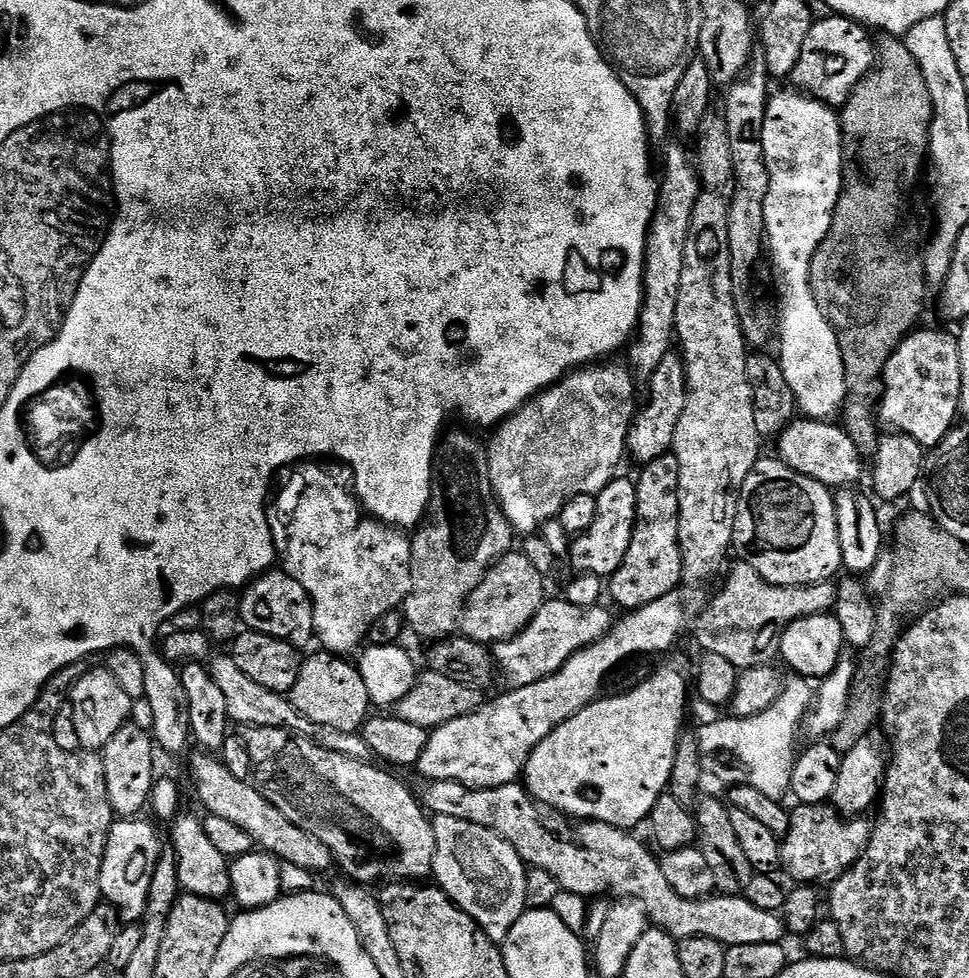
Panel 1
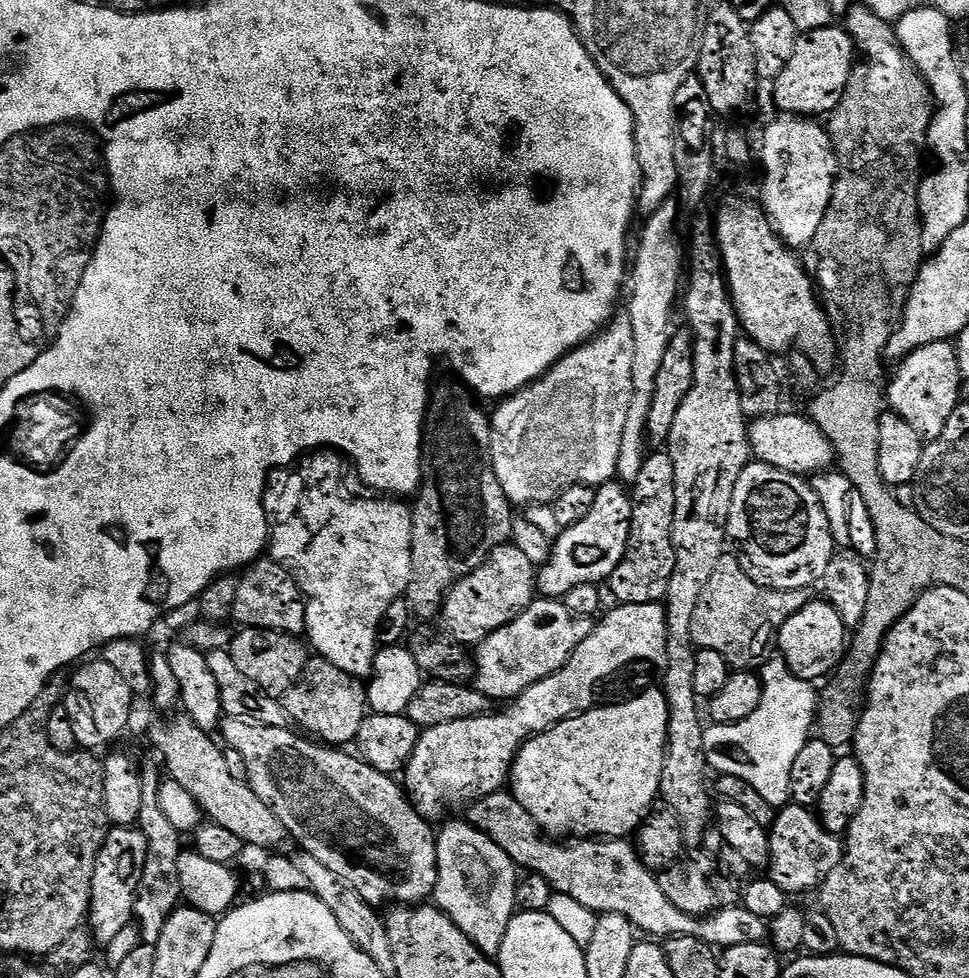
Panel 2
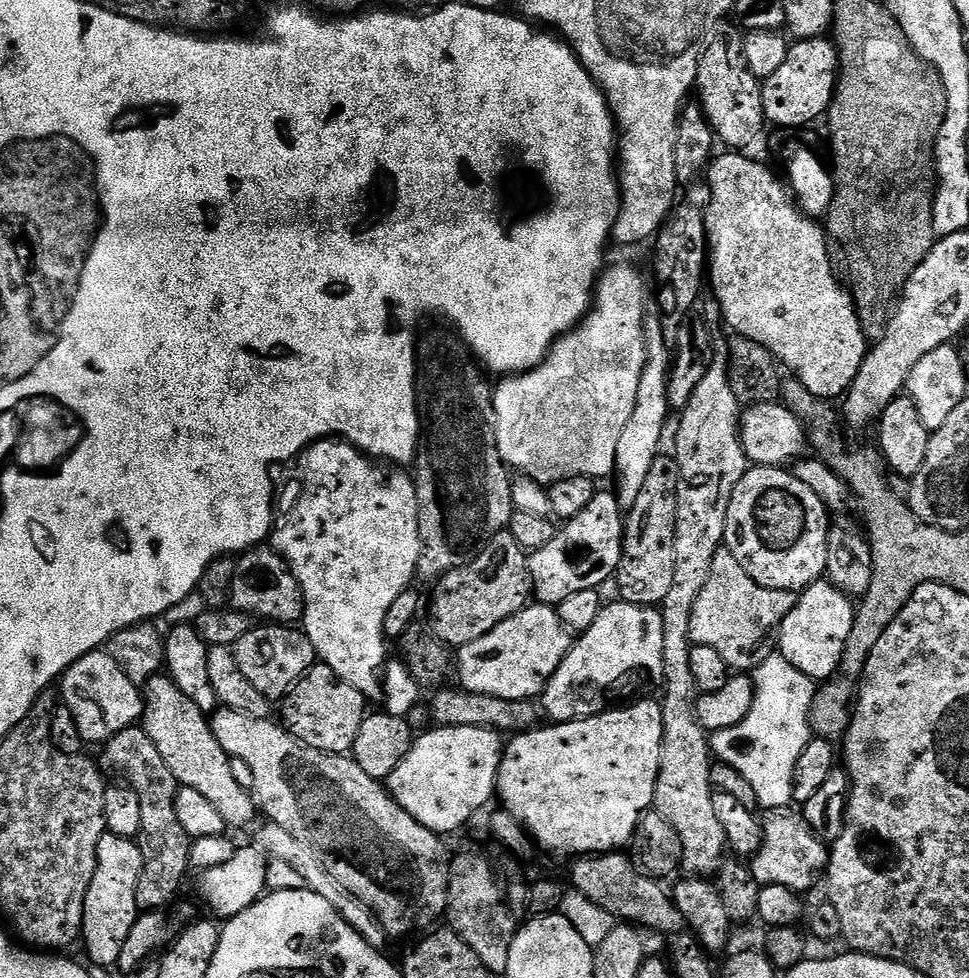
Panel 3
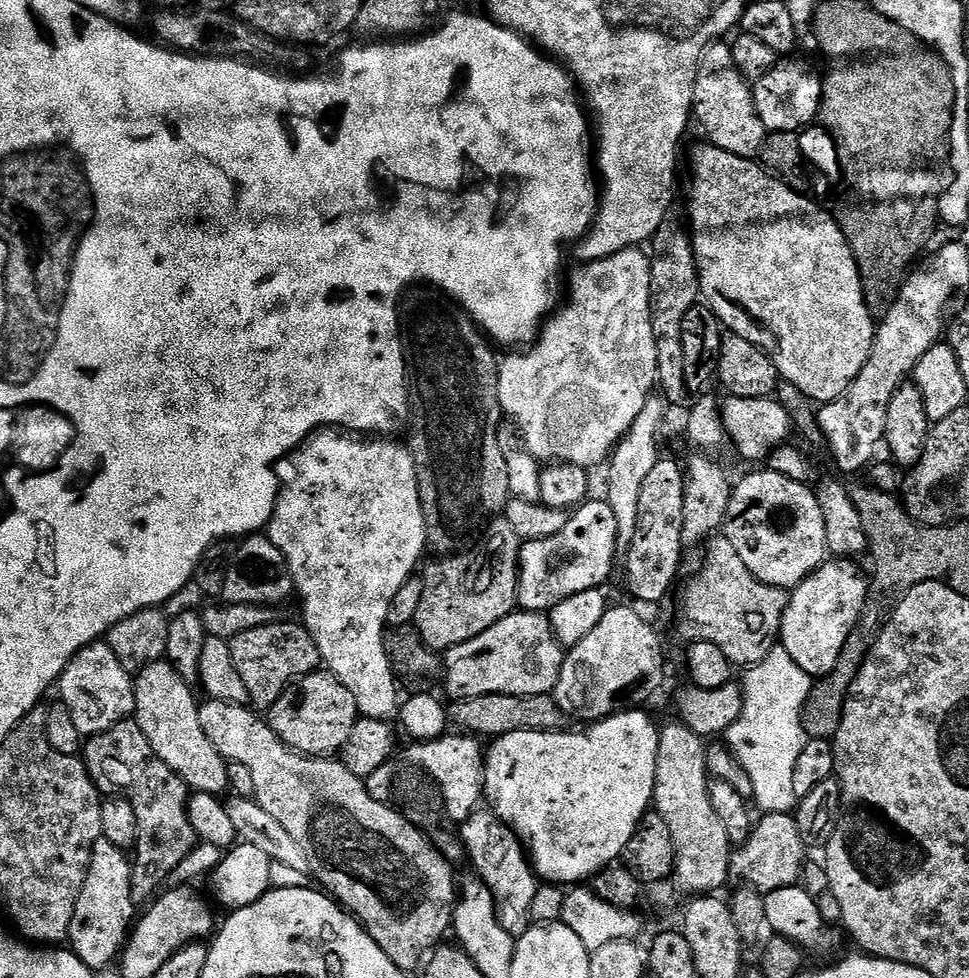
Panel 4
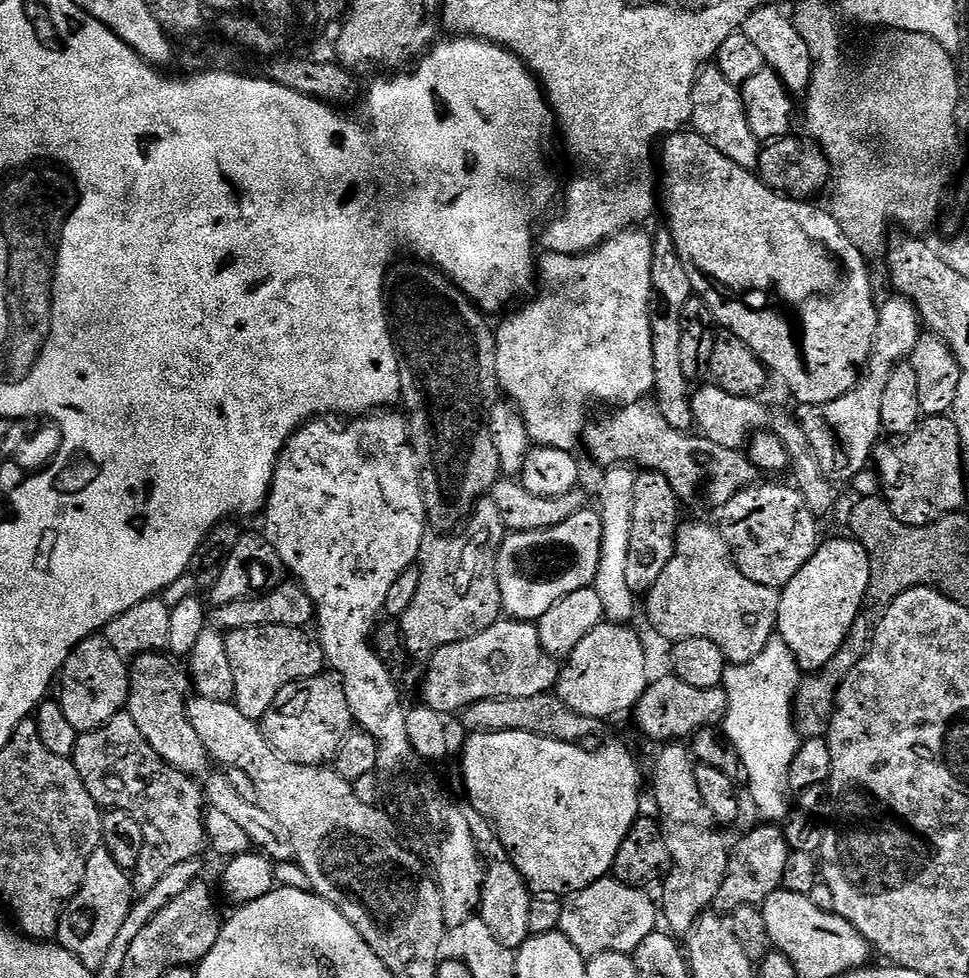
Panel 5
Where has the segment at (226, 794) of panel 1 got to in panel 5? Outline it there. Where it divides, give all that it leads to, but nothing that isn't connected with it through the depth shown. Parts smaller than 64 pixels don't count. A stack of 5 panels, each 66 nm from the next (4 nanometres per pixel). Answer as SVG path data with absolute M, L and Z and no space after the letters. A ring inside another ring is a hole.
M147 652L131 661L126 711L130 718L134 718L138 730L142 730L146 742L158 750L162 759L187 776L196 778L199 772L209 771L210 757L206 746L202 746L202 738L198 738L198 730L194 730L188 717L190 677L181 665L179 668L175 663L179 664L164 652Z

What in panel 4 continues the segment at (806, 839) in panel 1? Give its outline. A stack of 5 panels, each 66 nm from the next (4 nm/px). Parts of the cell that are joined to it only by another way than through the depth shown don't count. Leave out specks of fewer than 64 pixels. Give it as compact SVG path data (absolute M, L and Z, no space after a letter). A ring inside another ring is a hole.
M765 812L753 823L748 841L739 845L731 853L730 872L735 879L737 876L740 882L761 894L767 894L779 888L791 888L801 883L800 871L804 868L804 851L806 851L806 845L802 836L798 834L795 815L787 812Z

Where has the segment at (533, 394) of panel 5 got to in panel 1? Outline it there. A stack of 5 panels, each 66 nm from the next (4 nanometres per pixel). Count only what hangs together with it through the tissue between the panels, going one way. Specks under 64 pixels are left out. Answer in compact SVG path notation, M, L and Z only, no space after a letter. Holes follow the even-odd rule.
M600 362L569 372L564 379L533 396L491 433L492 441L489 439L486 444L488 473L496 491L496 501L513 533L539 533L544 523L559 517L562 506L566 506L570 498L578 494L596 496L617 475L616 467L626 456L628 428L638 400L635 400L636 388L632 385L633 373L627 367L608 363L612 362Z

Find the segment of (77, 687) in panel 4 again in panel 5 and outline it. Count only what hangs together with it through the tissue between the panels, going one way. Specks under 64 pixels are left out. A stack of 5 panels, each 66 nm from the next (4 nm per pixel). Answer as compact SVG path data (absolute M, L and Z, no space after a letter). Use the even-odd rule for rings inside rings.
M97 634L89 636L66 658L63 668L60 669L58 677L58 688L60 684L61 692L58 699L62 710L66 710L66 719L70 726L74 726L76 733L89 732L95 728L101 728L110 718L114 718L118 713L125 711L128 703L128 674L130 668L124 657L119 656L110 646L110 642L105 640L103 635Z

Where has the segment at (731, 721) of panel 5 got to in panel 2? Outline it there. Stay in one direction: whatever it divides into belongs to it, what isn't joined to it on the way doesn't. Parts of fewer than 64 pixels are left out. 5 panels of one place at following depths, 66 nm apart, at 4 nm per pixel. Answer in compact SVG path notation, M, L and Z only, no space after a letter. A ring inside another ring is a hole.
M772 658L767 661L768 680L764 684L762 702L758 702L758 710L750 714L750 718L742 718L737 724L712 724L704 729L704 758L713 773L742 778L742 782L750 782L758 794L771 808L781 809L790 800L790 769L794 766L794 758L798 758L802 746L813 735L818 707L818 692L813 681L798 678L790 670L783 658Z

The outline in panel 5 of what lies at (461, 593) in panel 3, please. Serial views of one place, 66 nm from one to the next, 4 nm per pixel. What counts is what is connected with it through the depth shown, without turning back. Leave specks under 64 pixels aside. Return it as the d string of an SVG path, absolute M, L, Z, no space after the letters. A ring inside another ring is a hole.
M490 498L478 501L460 531L436 534L440 536L428 534L422 542L418 557L418 590L414 602L410 602L398 620L409 657L431 658L442 646L466 642L474 638L474 634L482 634L482 630L494 626L504 612L496 577L496 557L506 529L498 506Z

